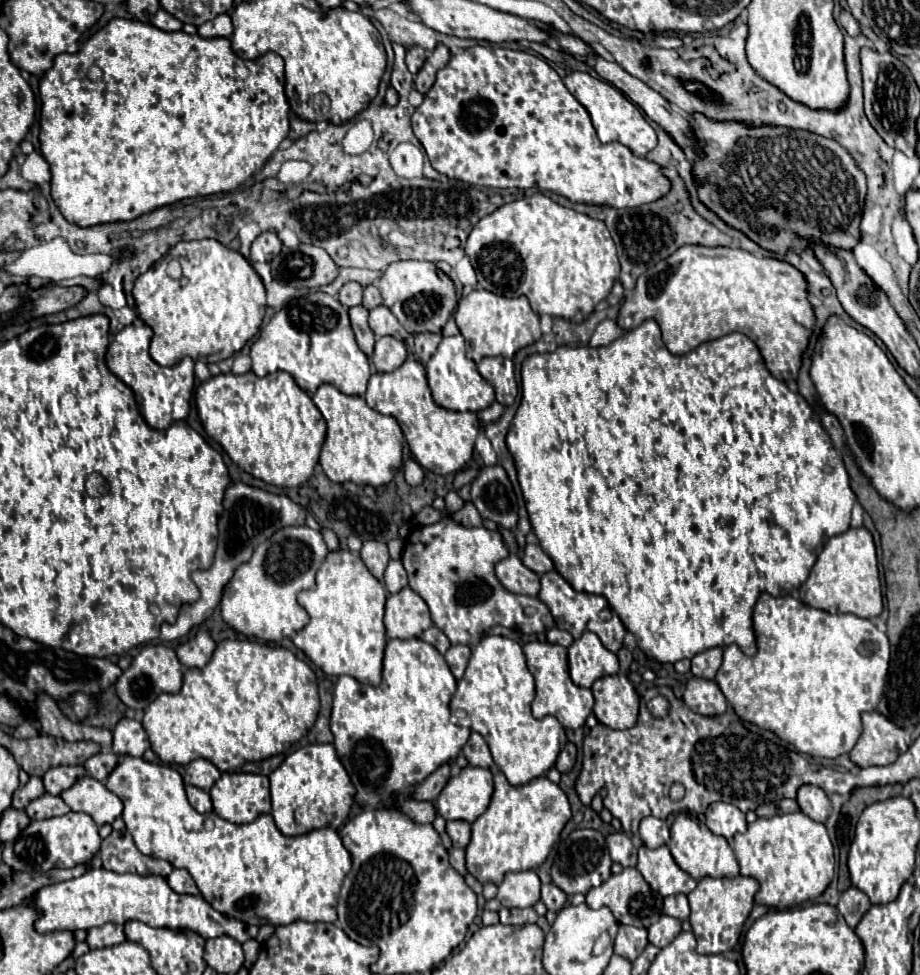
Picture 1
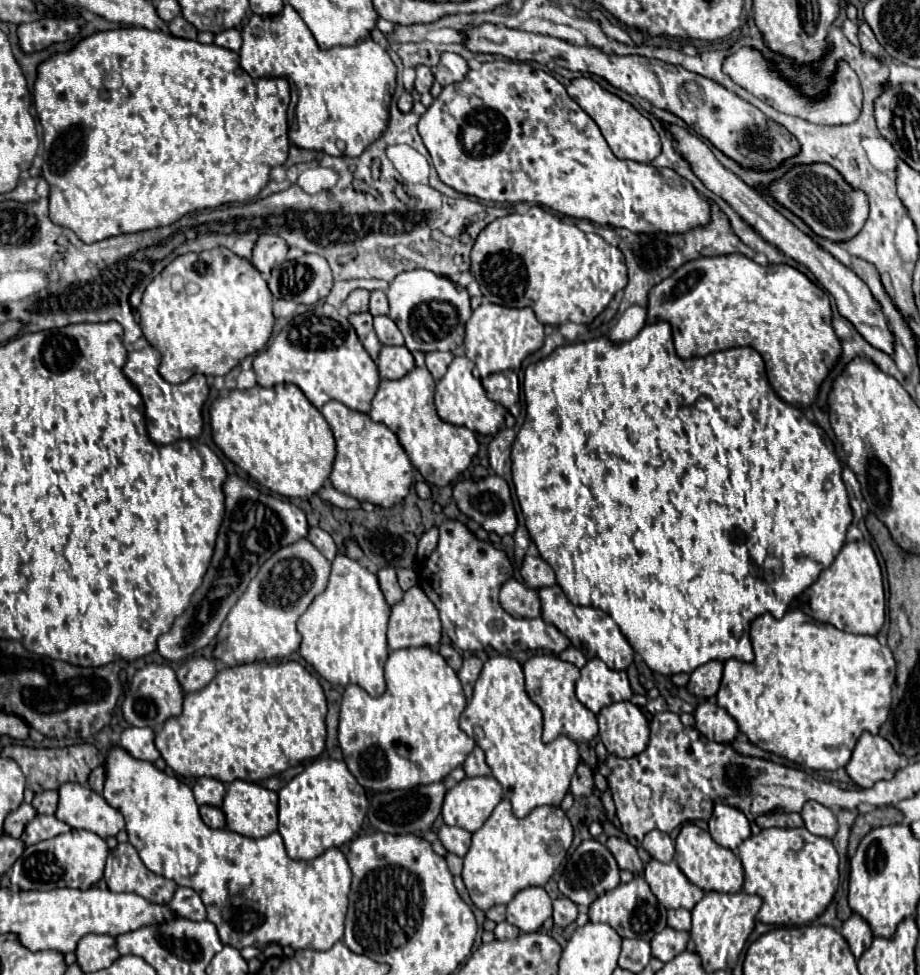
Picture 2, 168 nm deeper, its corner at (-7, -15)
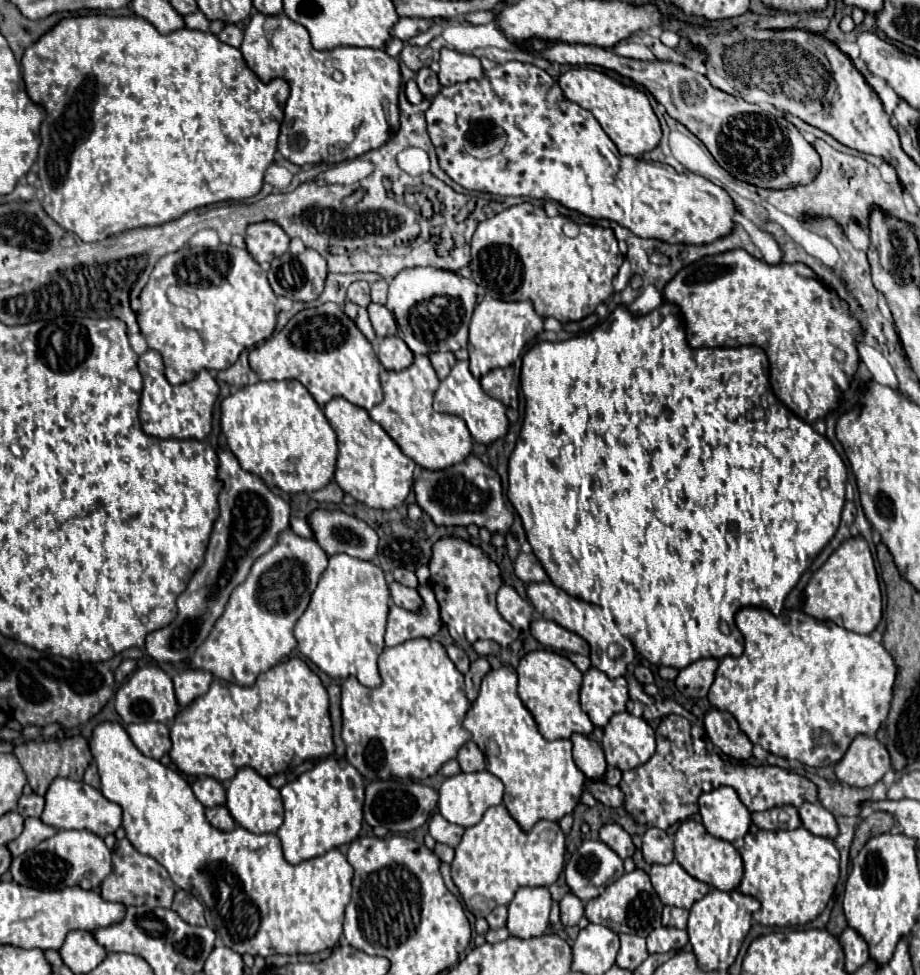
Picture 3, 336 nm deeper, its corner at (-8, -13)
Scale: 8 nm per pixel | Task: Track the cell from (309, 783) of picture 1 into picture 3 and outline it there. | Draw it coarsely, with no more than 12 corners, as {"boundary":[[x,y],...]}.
{"boundary":[[328,757],[286,783],[288,863],[358,837],[364,779]]}

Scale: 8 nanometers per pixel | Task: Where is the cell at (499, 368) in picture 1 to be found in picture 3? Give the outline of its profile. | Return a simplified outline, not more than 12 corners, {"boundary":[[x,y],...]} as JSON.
{"boundary":[[511,367],[490,371],[480,383],[490,397],[512,406],[519,380]]}

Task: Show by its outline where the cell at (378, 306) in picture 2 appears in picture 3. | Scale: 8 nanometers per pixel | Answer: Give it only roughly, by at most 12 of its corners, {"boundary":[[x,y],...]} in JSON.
{"boundary":[[384,279],[372,285],[372,303],[386,303],[388,283]]}

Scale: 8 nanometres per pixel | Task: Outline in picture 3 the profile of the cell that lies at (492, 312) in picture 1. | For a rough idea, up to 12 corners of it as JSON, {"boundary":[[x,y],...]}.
{"boundary":[[484,299],[468,337],[480,378],[520,359],[542,331],[530,301]]}

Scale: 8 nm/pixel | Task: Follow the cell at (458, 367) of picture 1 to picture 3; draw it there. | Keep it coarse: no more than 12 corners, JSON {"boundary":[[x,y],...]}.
{"boundary":[[468,361],[440,381],[434,409],[462,417],[484,445],[508,431],[506,407]]}

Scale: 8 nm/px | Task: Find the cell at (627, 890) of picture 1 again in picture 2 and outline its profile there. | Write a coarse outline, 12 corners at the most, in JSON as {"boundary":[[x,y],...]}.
{"boundary":[[635,875],[589,907],[589,921],[651,941],[667,909]]}

